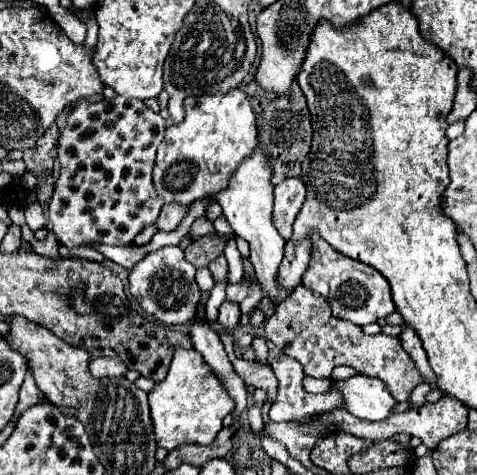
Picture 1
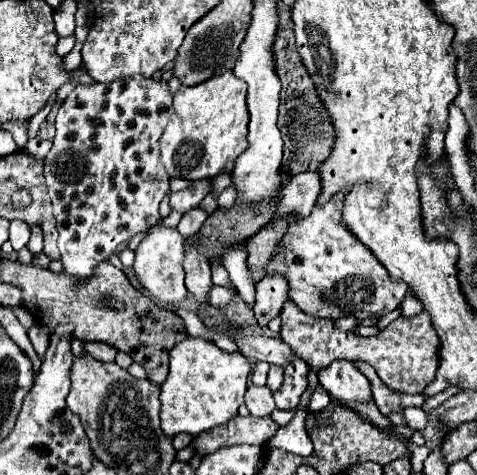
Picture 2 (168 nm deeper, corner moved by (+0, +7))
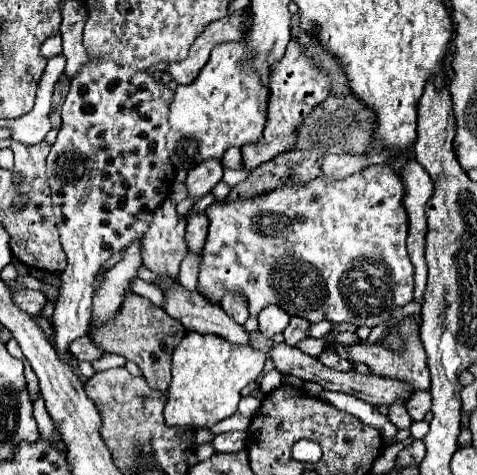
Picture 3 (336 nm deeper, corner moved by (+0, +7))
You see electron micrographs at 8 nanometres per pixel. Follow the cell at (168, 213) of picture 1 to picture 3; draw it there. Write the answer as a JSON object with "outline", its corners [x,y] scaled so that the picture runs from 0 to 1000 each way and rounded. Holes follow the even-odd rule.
{"outline":[[[430,337],[426,345],[400,354],[388,379],[396,417],[421,421],[463,383],[463,375],[468,375],[468,354],[463,354],[463,341],[455,337]]]}

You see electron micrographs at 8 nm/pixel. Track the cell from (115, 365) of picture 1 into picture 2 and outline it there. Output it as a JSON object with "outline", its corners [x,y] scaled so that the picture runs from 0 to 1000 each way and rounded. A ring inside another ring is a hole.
{"outline":[[[191,720],[191,724],[178,724],[178,745],[195,749],[199,758],[212,758],[212,762],[237,762],[245,737],[224,724],[212,724],[212,720]]]}

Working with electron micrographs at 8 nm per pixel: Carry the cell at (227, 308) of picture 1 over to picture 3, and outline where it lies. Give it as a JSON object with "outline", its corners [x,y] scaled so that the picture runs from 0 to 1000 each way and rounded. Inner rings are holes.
{"outline":[[[394,533],[379,552],[379,573],[371,581],[371,594],[379,594],[384,606],[400,615],[417,615],[417,560],[421,535]]]}

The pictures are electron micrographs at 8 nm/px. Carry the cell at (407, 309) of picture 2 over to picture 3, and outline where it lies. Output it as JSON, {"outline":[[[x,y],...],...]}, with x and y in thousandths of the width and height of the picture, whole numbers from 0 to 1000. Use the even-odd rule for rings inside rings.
{"outline":[[[862,333],[845,358],[841,375],[849,379],[849,417],[845,434],[857,455],[857,488],[853,488],[853,531],[857,547],[870,564],[870,611],[866,632],[878,636],[891,615],[891,589],[895,589],[895,556],[887,547],[887,488],[891,488],[891,429],[895,413],[904,413],[904,375],[878,345],[870,345],[870,333]]]}

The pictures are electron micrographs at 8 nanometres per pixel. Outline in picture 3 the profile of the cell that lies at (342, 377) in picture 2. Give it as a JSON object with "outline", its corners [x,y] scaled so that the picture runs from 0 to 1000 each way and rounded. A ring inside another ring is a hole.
{"outline":[[[677,737],[673,745],[669,745],[669,758],[686,771],[686,775],[698,775],[698,779],[711,779],[711,783],[732,783],[732,779],[740,779],[740,766],[732,762],[732,758],[723,758],[723,754],[715,754],[706,741],[698,741],[698,737]]]}

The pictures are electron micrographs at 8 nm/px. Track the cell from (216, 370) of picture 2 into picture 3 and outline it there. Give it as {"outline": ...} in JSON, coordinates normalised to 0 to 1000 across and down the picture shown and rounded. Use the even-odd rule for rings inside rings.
{"outline":[[[392,699],[388,716],[363,741],[363,800],[342,863],[346,893],[442,901],[459,884],[488,876],[505,842],[505,821],[543,796],[556,754],[556,741],[526,728],[484,728],[451,703]]]}

